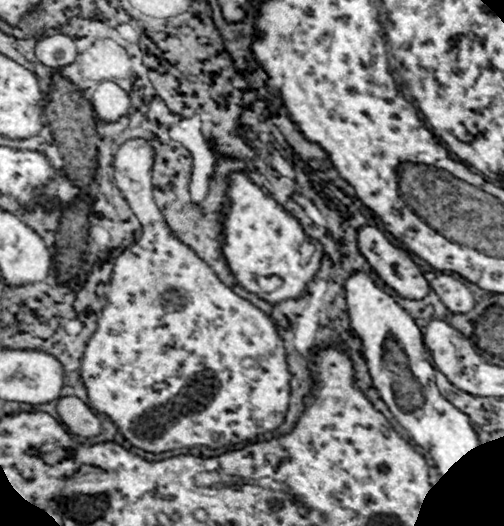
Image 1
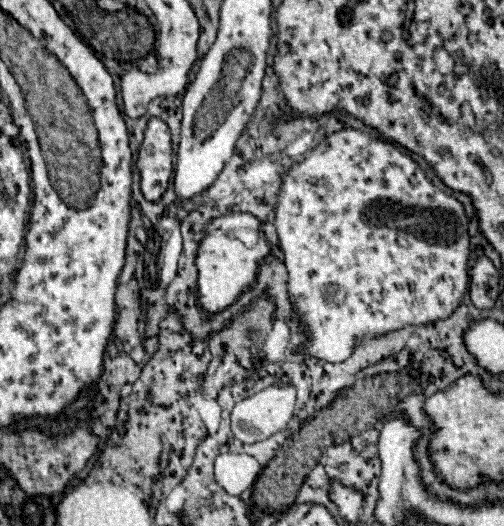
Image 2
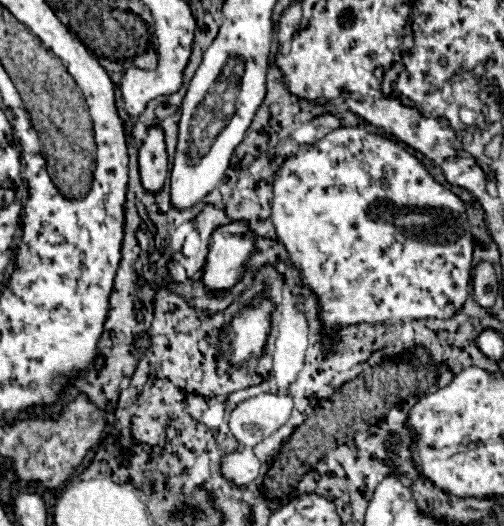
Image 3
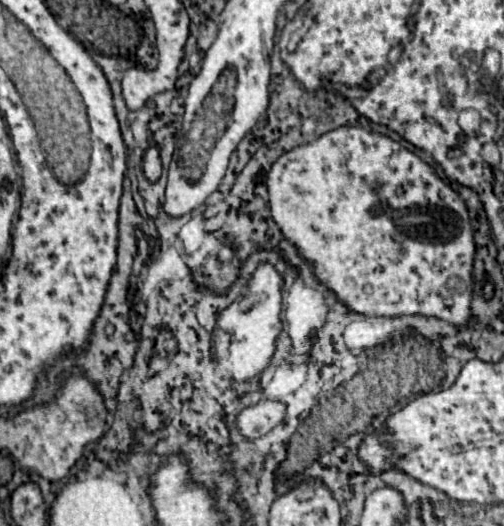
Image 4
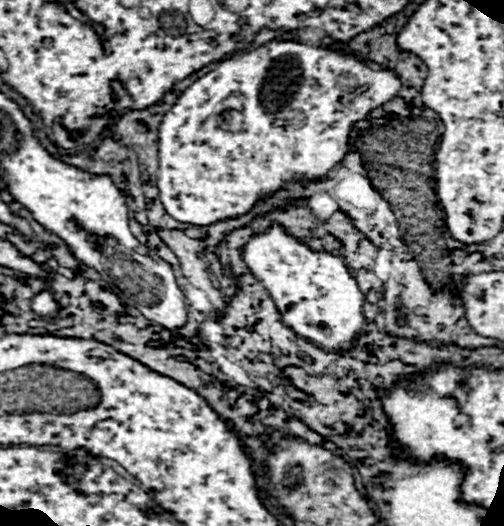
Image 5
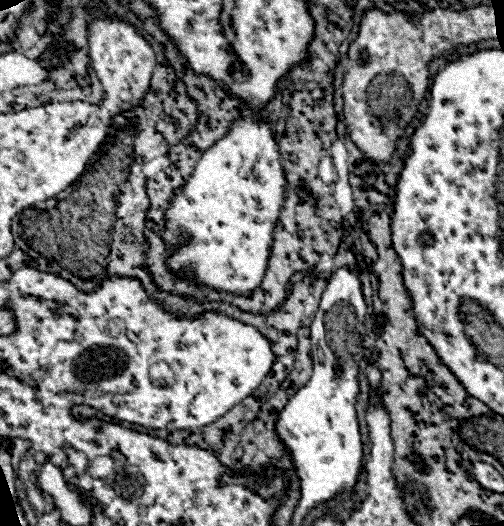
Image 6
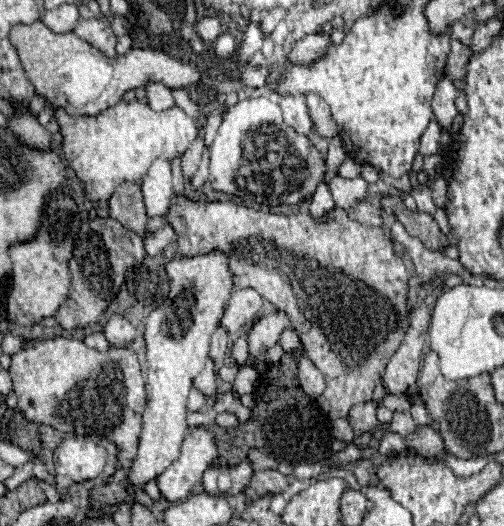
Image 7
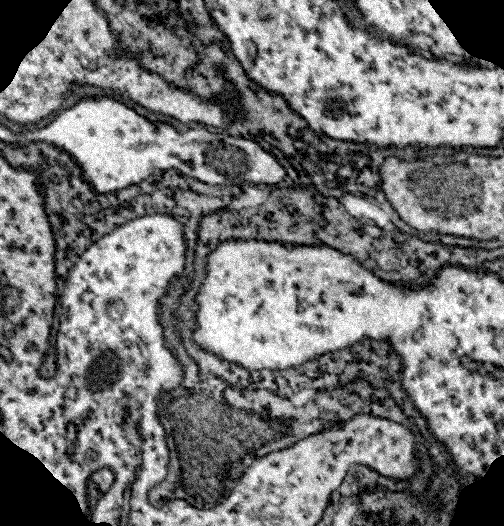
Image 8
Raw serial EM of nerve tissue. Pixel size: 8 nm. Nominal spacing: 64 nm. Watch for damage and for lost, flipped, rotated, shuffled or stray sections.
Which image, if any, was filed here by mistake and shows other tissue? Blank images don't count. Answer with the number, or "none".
7

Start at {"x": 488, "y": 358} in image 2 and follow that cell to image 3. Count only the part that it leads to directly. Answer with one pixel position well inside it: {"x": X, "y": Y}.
{"x": 494, "y": 346}

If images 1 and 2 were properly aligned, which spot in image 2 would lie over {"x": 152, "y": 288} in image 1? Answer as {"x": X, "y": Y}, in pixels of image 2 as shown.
{"x": 339, "y": 319}

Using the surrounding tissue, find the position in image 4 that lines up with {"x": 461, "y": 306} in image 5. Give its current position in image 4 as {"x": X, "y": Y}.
{"x": 289, "y": 473}

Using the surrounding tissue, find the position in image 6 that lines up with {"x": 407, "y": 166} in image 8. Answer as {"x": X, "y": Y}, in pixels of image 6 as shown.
{"x": 397, "y": 151}

